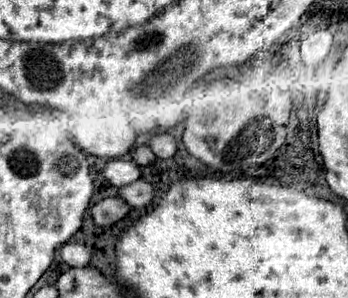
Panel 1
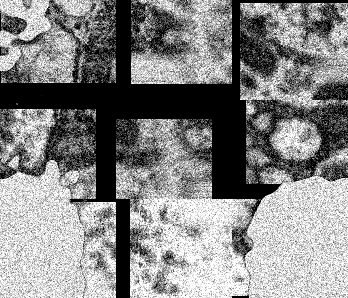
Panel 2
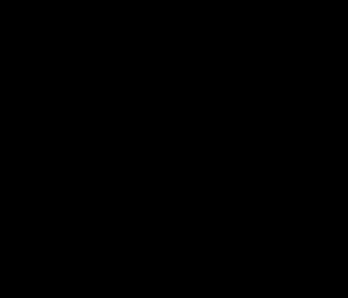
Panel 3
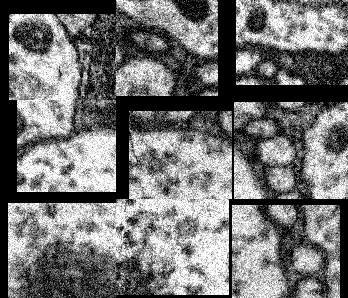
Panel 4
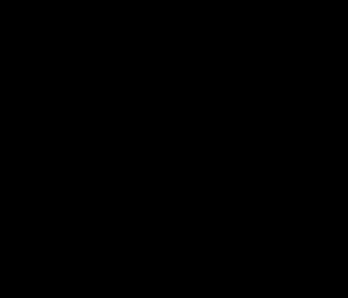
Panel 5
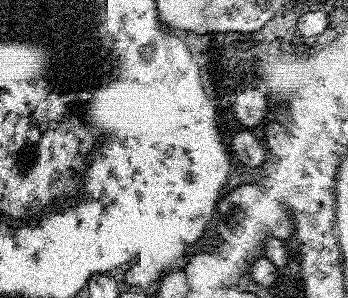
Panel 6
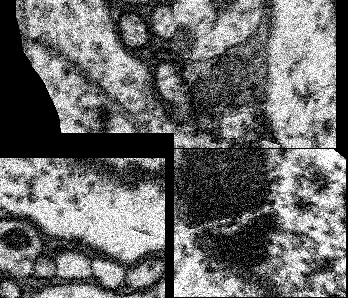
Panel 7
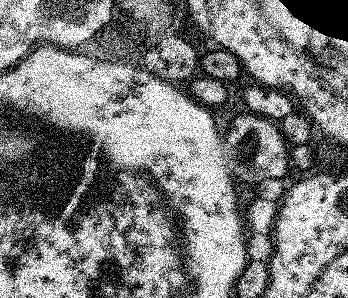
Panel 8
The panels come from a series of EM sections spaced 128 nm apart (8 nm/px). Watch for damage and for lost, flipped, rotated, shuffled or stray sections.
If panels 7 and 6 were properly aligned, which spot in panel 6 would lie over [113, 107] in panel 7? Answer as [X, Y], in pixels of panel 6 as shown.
[343, 214]

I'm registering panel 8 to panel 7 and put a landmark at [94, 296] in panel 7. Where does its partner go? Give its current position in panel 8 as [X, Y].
[283, 236]

